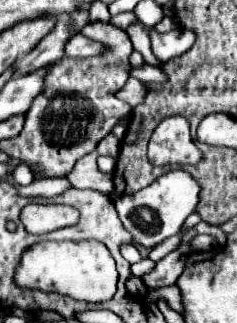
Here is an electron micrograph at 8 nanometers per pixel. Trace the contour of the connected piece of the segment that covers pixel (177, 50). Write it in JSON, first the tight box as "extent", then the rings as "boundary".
{"extent":[150,28,196,62],"boundary":[[[150,28],[152,52],[154,52],[154,56],[156,56],[158,60],[162,60],[162,62],[182,56],[186,50],[192,48],[194,38],[196,38],[194,32],[182,30],[182,28],[176,28],[176,30],[168,32],[168,34],[160,34],[160,32],[156,32],[154,28]]]}

